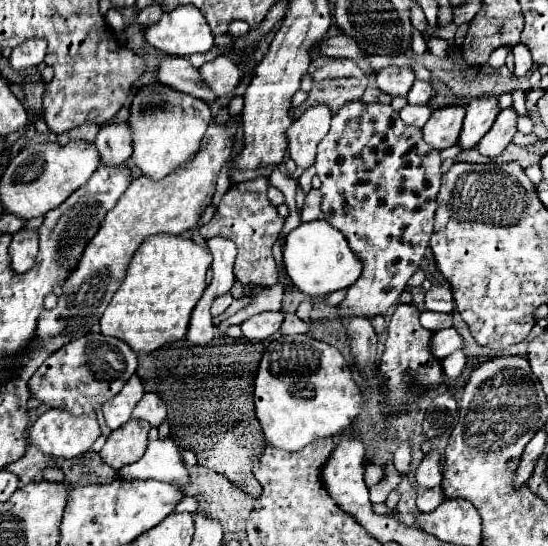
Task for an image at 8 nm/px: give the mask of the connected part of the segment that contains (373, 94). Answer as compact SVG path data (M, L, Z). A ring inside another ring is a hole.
M371 84L371 86L365 90L365 94L363 94L363 98L361 98L361 100L363 100L363 102L367 102L367 104L369 104L369 102L381 102L381 104L389 104L389 100L391 100L391 98L389 98L385 92L379 92L379 88Z

